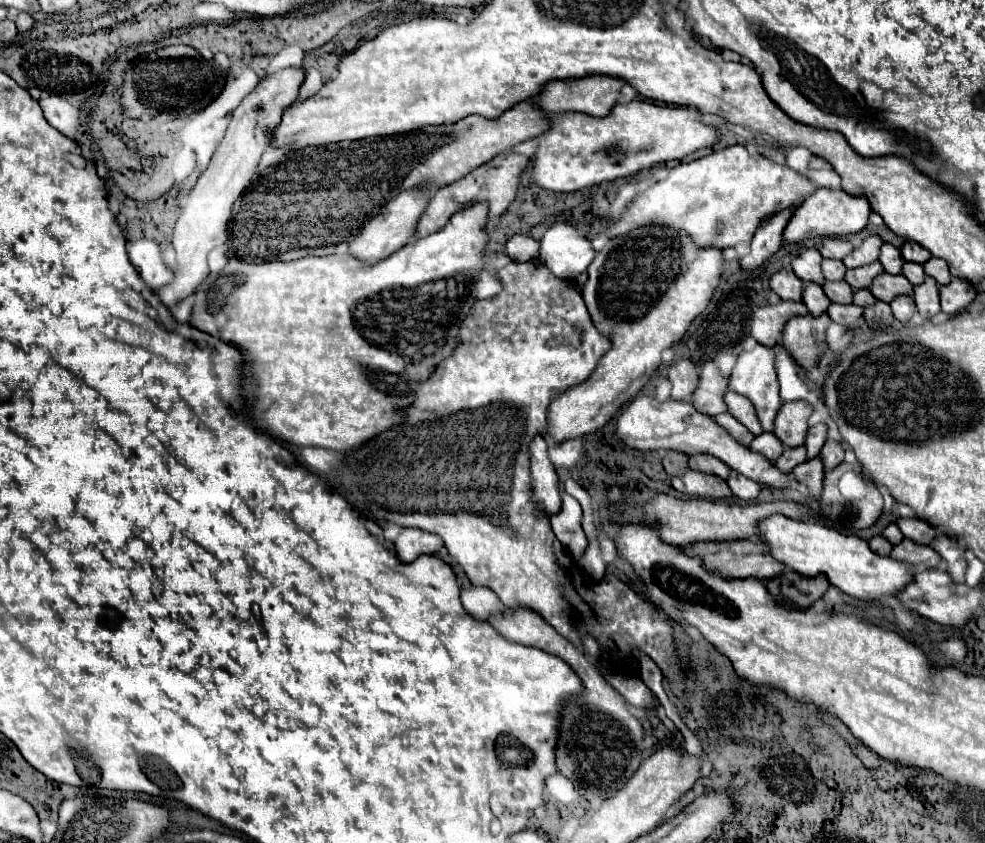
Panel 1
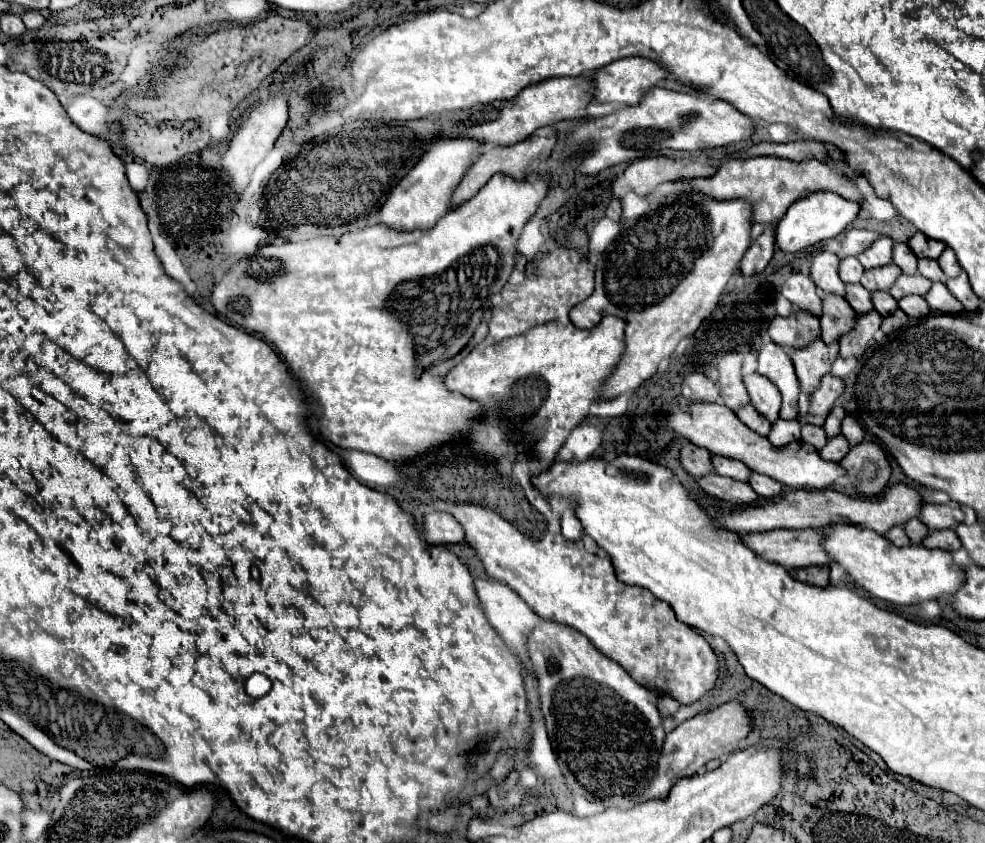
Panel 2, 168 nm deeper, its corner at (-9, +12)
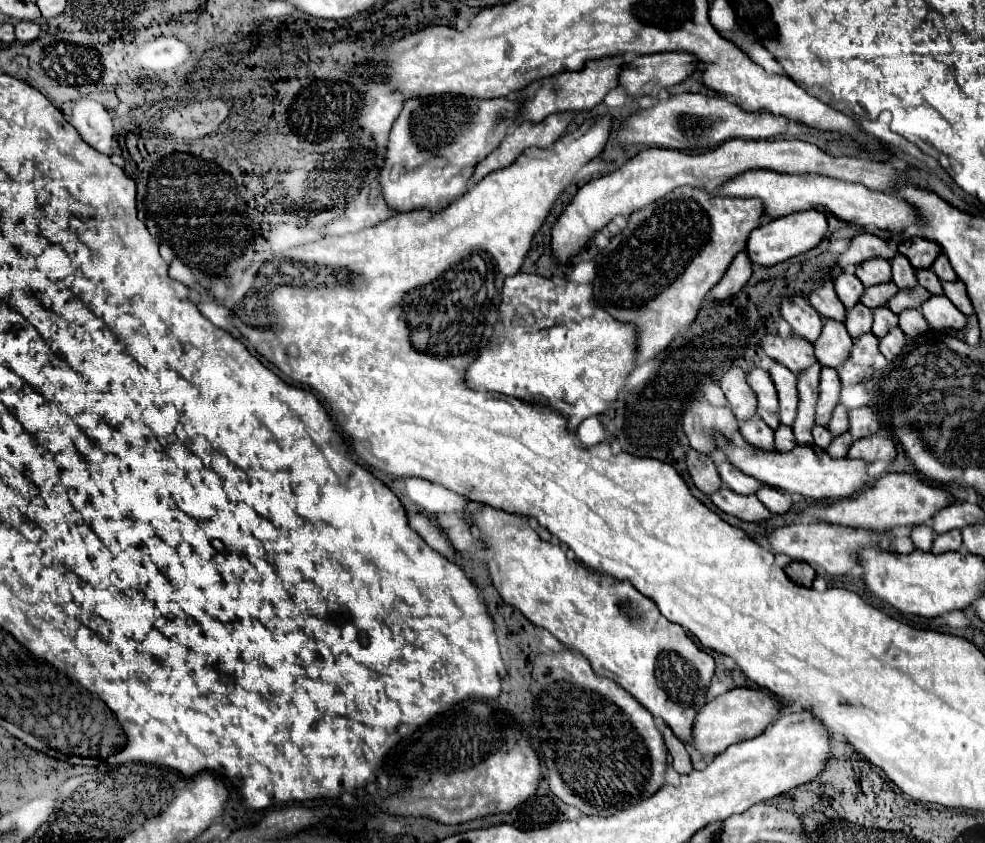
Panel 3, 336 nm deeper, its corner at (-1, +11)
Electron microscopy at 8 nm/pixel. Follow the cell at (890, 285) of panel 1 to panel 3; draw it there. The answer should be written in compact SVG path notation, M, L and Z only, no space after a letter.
M919 285L915 289L899 289L895 293L895 297L891 297L891 301L887 301L887 305L893 313L899 313L907 307L919 307L929 295L931 293L927 293L927 289L923 289Z

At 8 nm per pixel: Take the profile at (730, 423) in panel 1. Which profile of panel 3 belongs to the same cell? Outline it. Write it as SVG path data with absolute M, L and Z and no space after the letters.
M751 417L747 421L739 421L739 433L753 447L775 449L775 445L773 445L773 429L769 429L759 417Z

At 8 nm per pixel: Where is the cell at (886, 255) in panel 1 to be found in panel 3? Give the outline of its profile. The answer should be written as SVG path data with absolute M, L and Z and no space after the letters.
M897 253L891 259L891 267L893 267L893 281L897 283L897 287L915 287L917 285L915 269L907 261L907 257L903 257L903 255Z

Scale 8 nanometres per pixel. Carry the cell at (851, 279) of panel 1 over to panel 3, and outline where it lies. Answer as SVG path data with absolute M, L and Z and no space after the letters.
M887 281L887 285L871 285L871 287L865 287L861 303L867 305L869 309L873 309L873 307L885 305L887 299L895 293L897 293L897 285L893 281Z

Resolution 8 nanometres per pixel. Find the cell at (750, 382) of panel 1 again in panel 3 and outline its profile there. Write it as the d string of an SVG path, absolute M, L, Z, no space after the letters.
M779 361L769 363L769 375L775 383L775 389L779 393L779 419L783 425L793 425L795 421L795 409L797 409L797 377L787 367L779 365Z

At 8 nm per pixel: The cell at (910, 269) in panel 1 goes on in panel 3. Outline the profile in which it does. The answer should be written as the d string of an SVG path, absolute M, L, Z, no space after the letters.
M917 269L917 281L919 281L919 285L923 285L933 295L941 295L943 293L941 281L931 269Z

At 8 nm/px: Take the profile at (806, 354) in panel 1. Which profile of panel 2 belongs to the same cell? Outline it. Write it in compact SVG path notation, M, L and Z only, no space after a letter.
M819 338L819 340L815 340L815 344L811 344L807 348L795 348L795 350L787 348L785 352L793 360L795 374L801 382L803 394L809 398L819 388L819 382L821 382L823 374L829 372L831 364L839 356L839 344L835 342L835 344L827 346Z

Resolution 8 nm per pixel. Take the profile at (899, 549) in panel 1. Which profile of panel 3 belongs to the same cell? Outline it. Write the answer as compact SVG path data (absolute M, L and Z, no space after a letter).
M947 531L943 535L937 535L933 541L931 553L945 553L945 551L961 551L963 541L961 541L961 531Z

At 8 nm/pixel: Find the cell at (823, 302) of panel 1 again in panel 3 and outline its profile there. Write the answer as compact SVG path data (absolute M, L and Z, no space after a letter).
M823 317L823 331L815 341L815 355L821 361L821 365L839 367L851 353L851 347L853 339L847 333L845 323Z

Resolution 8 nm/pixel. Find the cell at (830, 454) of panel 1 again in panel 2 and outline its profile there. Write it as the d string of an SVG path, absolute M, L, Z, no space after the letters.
M851 414L843 420L841 432L843 432L843 436L847 436L847 440L849 440L851 446L863 442L865 436L867 436L867 430L865 430L865 428L861 426L861 422L859 422L855 416L851 416Z

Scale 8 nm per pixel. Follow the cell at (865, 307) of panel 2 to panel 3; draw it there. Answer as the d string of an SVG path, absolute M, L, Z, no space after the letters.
M863 303L853 305L851 309L847 309L845 327L847 327L847 331L853 339L857 339L861 333L867 333L871 329L871 323L873 323L871 309L867 309Z

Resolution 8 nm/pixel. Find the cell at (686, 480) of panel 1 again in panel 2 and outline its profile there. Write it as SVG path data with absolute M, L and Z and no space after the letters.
M709 474L701 480L697 480L699 486L715 496L715 498L721 498L721 500L727 500L731 504L753 504L759 496L757 492L749 486L749 484L741 484L739 480L731 480L731 478L725 478L725 476L719 476L719 474Z

